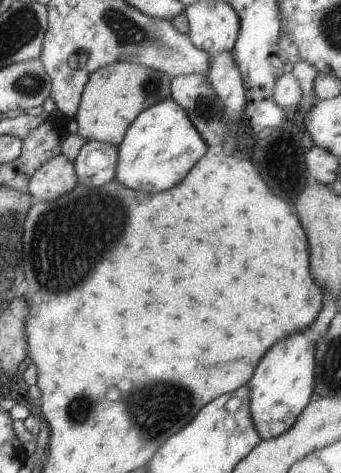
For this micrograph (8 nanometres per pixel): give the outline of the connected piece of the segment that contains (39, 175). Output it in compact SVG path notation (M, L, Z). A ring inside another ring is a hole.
M57 154L33 172L26 193L39 202L51 202L70 192L76 186L76 181L72 164Z

